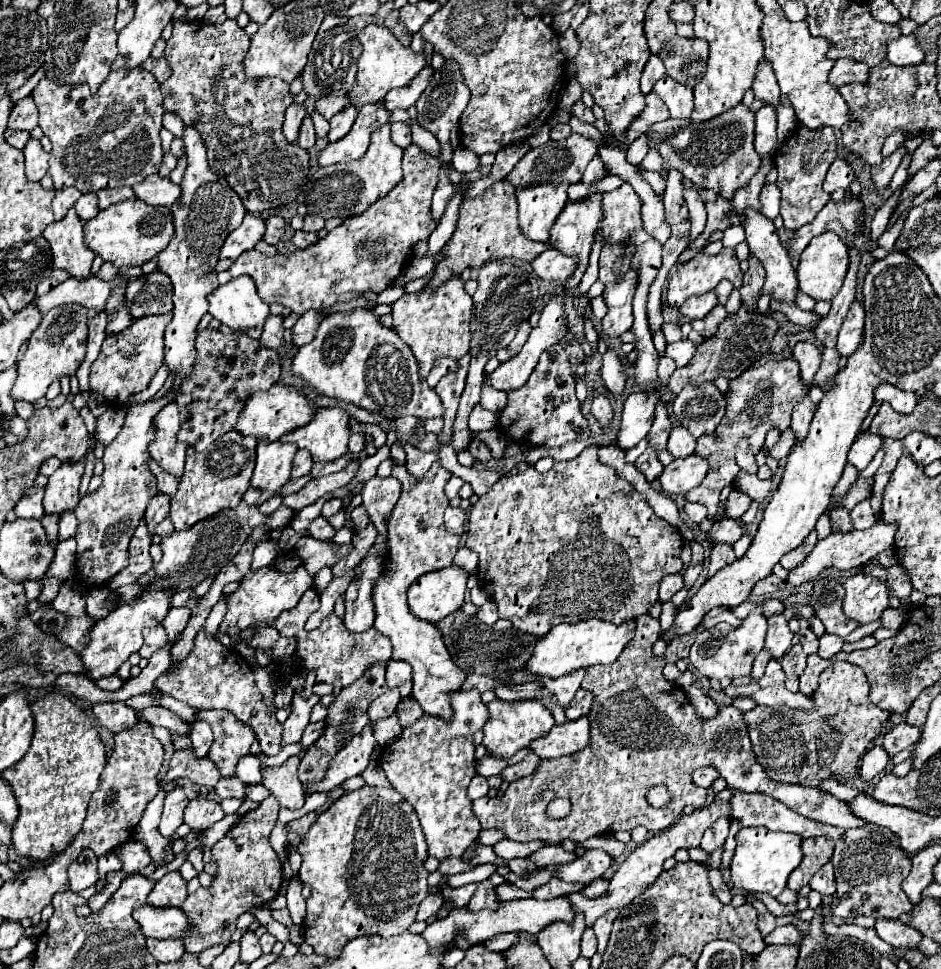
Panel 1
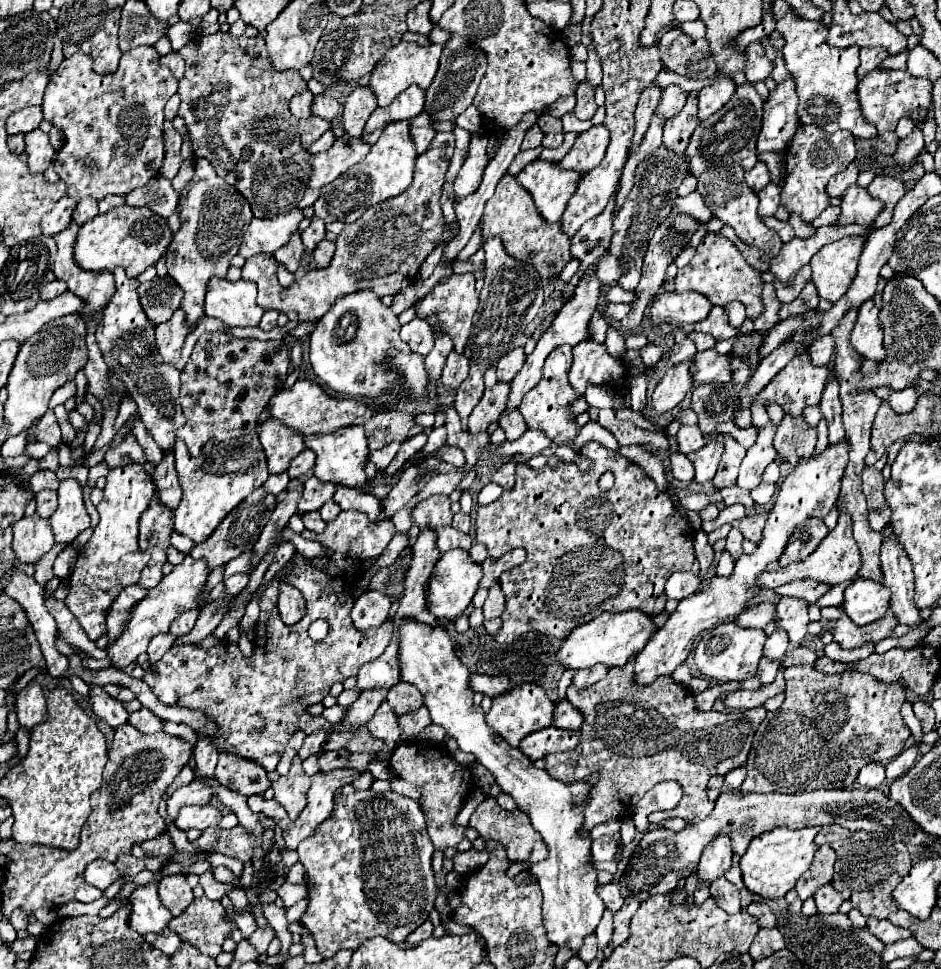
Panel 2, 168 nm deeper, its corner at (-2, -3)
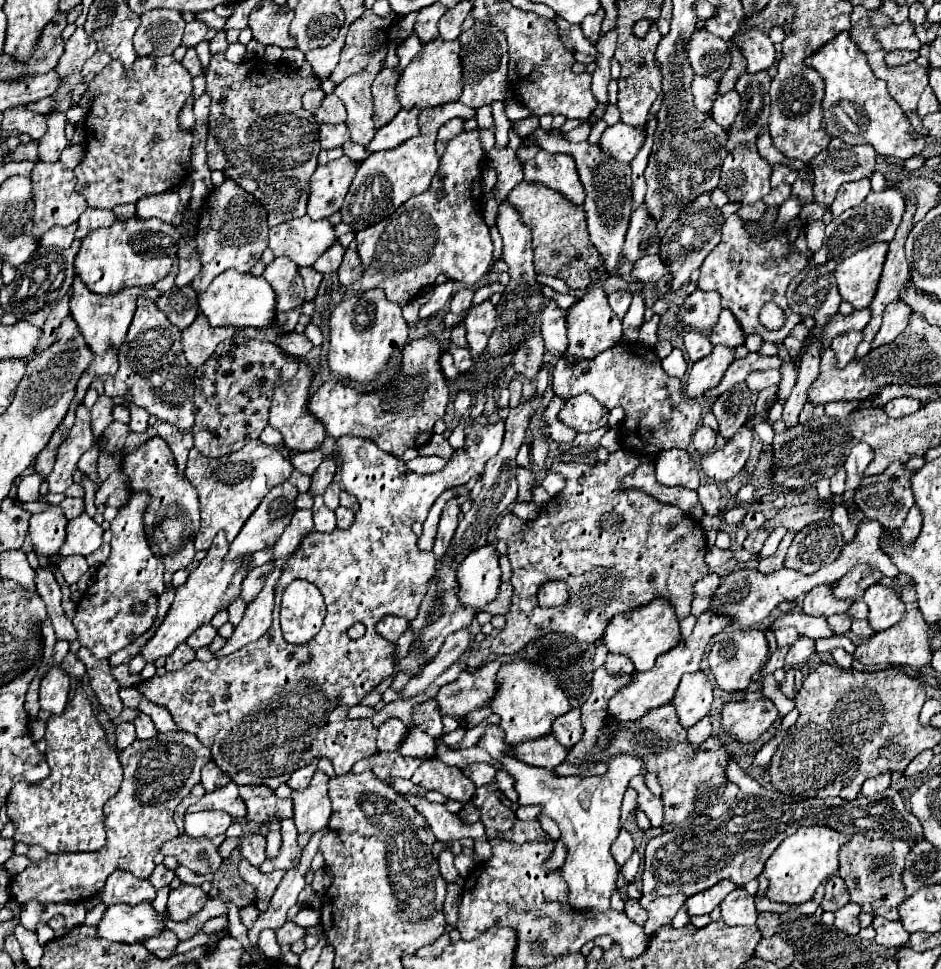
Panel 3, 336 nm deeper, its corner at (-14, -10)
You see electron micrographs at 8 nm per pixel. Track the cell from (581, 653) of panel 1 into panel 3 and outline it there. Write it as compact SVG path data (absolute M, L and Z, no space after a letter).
M650 601L648 605L644 605L640 609L630 609L628 613L616 615L610 621L610 625L606 627L602 643L612 653L628 655L634 661L636 671L648 671L648 669L652 669L656 657L660 653L666 653L668 649L676 647L680 643L680 639L682 639L682 635L680 635L676 611L672 611L668 601Z

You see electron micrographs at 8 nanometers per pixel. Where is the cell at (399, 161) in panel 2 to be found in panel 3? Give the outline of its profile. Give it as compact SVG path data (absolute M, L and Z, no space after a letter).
M448 103L434 109L424 109L420 113L420 133L416 137L400 143L390 151L378 151L370 155L366 161L362 161L342 205L342 221L350 223L354 231L362 231L364 227L374 225L380 219L392 215L410 197L424 193L438 171L438 153L434 147L438 129L455 117L467 121L470 117L474 117L474 113L476 111L460 103Z

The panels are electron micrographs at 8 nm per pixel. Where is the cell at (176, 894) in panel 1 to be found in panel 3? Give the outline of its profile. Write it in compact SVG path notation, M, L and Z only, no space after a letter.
M180 885L178 889L170 891L168 917L172 921L188 921L204 907L206 901L208 901L208 895L200 887Z

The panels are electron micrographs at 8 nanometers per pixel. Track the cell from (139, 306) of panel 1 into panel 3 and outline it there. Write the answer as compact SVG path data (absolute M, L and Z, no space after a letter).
M174 287L172 291L164 293L156 301L158 309L170 319L172 325L178 329L186 329L192 325L192 321L198 317L198 295L192 287Z

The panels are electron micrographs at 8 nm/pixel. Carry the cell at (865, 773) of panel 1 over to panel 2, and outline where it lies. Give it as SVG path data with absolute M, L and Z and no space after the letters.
M872 762L872 764L864 766L858 774L858 784L862 788L880 788L884 780L886 780L884 764L880 764L880 762Z

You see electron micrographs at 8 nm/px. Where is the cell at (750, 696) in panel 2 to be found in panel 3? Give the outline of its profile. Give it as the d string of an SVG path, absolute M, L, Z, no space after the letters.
M762 699L762 701L728 701L724 703L722 711L720 711L720 723L726 729L728 737L732 737L738 743L752 743L756 741L762 733L766 733L774 723L778 721L778 711L776 705L770 699Z

